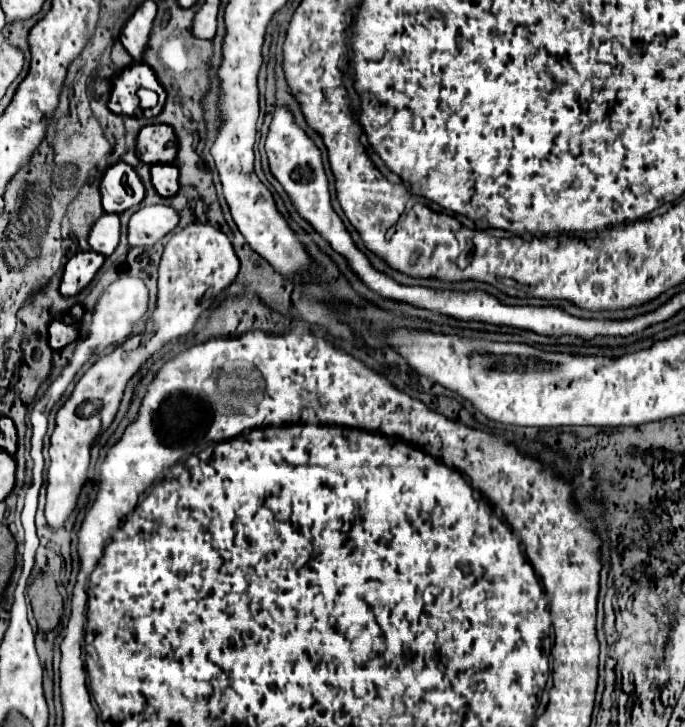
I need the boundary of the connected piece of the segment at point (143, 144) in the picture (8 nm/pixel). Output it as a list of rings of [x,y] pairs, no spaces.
[[[167,124],[143,126],[137,136],[137,156],[145,164],[171,164],[177,158],[177,136]]]

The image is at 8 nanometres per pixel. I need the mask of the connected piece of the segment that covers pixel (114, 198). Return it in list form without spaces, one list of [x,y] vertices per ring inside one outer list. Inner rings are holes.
[[[125,162],[111,166],[101,180],[103,208],[109,214],[123,214],[131,206],[137,206],[145,198],[145,186],[135,172]]]

